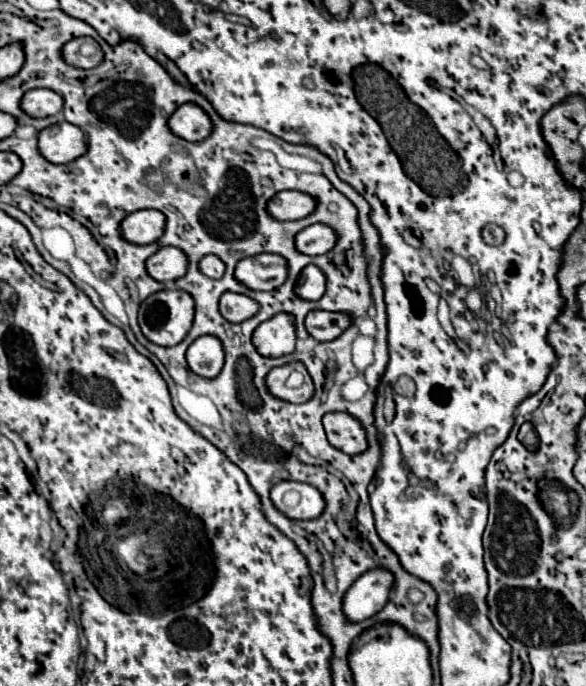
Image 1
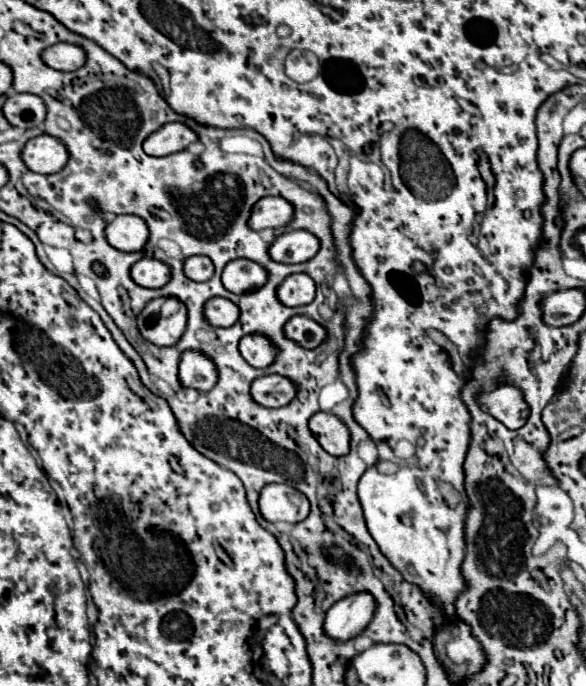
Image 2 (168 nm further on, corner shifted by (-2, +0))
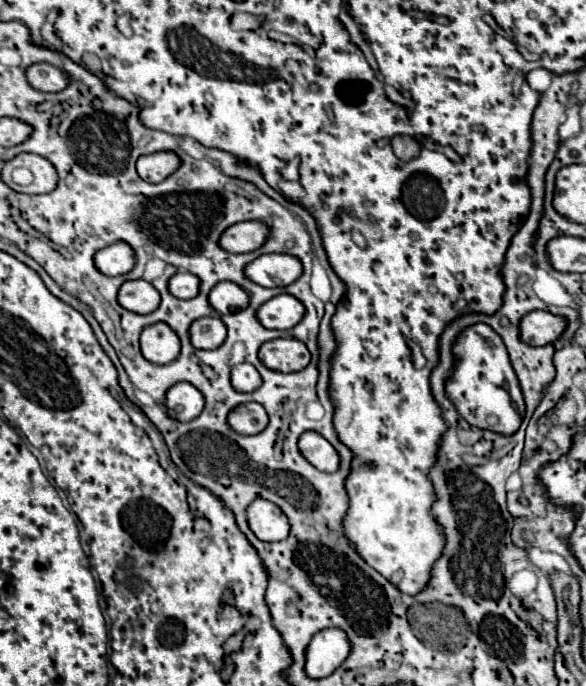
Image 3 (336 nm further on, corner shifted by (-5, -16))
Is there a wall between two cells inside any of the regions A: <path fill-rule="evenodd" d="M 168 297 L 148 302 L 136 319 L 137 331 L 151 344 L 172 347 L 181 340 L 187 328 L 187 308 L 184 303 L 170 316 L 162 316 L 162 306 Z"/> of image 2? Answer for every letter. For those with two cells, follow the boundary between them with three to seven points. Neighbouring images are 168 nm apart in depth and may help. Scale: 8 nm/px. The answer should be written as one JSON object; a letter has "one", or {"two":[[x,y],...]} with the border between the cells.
{"A":"one"}

